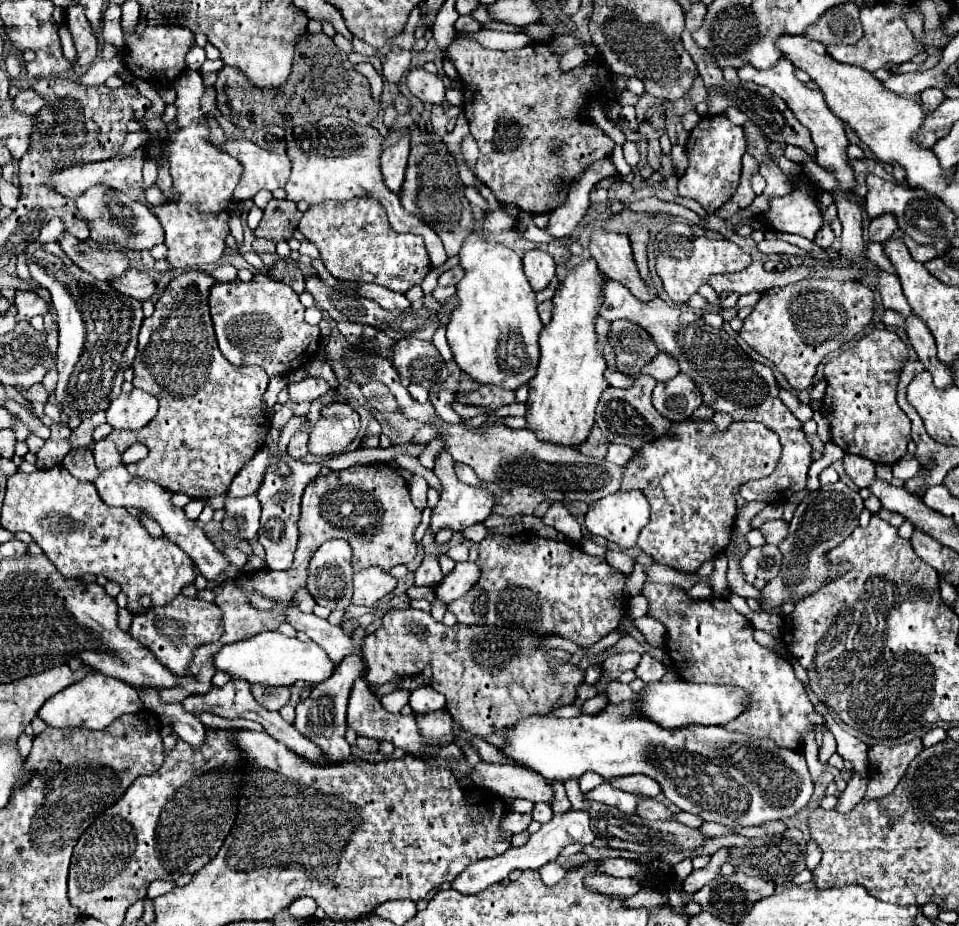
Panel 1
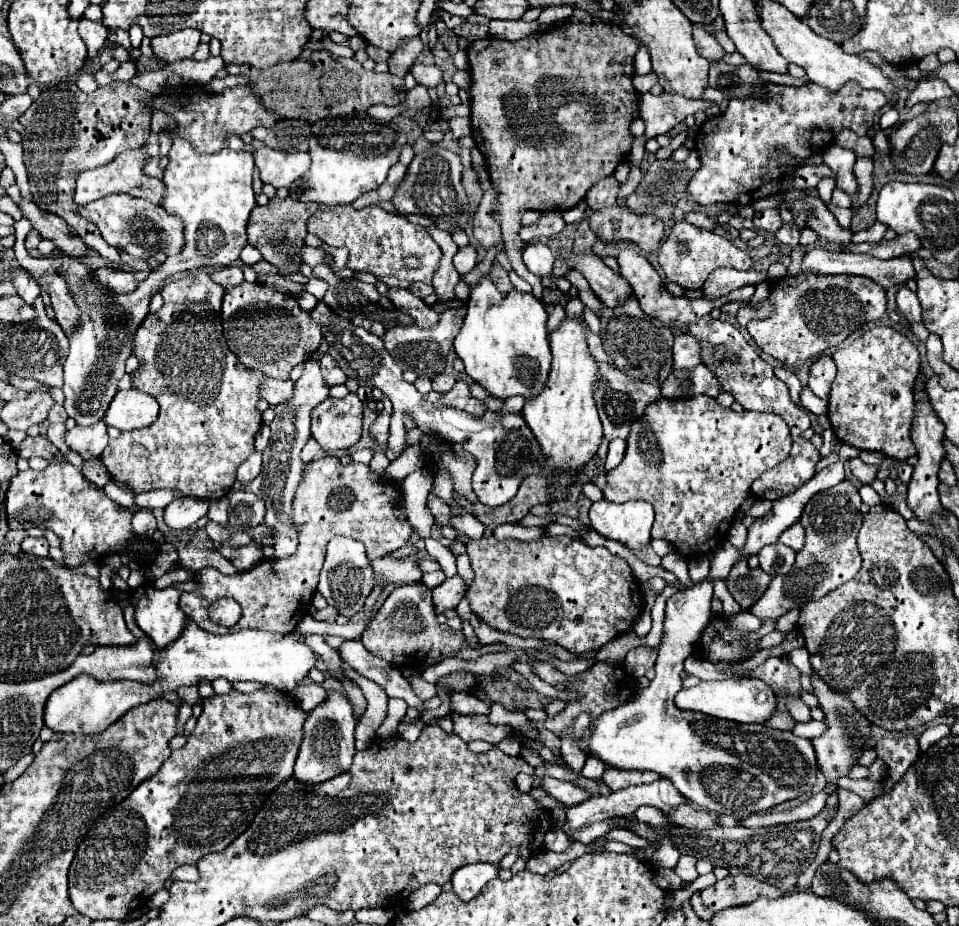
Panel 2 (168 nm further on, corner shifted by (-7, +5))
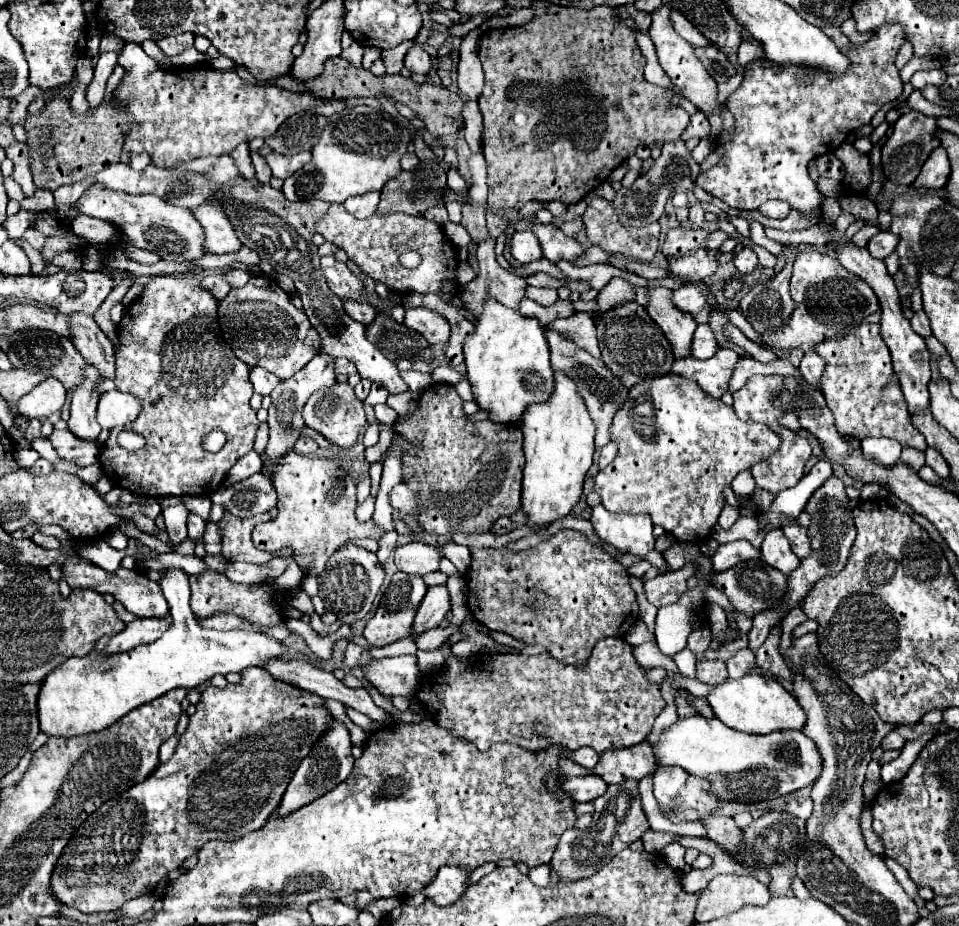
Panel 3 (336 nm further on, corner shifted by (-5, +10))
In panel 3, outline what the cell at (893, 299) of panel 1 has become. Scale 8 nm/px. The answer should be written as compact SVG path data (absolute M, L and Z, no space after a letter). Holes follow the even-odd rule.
M916 311L914 317L910 319L910 323L912 323L912 329L914 329L918 335L922 335L922 337L932 335L932 331L930 331L930 321L928 321L928 317L926 317L924 311Z

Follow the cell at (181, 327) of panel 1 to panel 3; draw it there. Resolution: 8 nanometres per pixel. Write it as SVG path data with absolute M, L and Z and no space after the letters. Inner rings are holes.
M194 273L154 277L146 285L142 297L124 309L124 317L118 325L120 347L116 351L114 381L118 389L140 397L144 407L134 423L112 429L100 451L100 467L114 487L128 489L140 497L182 497L184 493L210 495L224 483L232 465L252 451L254 435L260 423L256 419L256 411L248 405L254 393L252 383L248 381L250 367L240 361L224 341L216 309L216 297L212 297L212 293L200 285L200 277ZM122 429L140 433L146 439L146 445L138 451L122 449L116 443L116 437ZM212 429L226 433L226 445L218 453L208 453L202 449L202 439Z

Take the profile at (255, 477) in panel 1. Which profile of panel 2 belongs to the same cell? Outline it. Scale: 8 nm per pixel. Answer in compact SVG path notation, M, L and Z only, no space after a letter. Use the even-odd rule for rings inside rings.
M254 452L240 468L238 468L238 482L248 484L252 482L258 474L260 474L260 466L262 466L262 454Z

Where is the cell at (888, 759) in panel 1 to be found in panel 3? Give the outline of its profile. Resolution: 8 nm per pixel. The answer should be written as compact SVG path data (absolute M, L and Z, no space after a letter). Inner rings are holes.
M888 733L886 737L884 737L884 741L882 741L882 749L884 751L888 751L888 749L902 749L902 745L904 745L904 737L900 737L898 733Z

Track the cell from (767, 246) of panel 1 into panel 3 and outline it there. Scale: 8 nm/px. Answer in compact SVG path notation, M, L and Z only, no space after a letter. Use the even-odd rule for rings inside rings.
M880 231L876 237L872 237L868 241L868 251L872 253L872 257L876 259L886 259L898 245L898 237L890 231Z

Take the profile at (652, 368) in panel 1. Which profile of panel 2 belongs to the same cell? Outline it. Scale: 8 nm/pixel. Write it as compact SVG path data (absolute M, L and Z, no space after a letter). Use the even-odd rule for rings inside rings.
M678 334L674 338L674 370L692 370L702 364L700 342L690 334Z

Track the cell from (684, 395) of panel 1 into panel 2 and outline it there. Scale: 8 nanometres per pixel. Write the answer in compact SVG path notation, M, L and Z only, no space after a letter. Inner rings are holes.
M704 364L696 366L694 370L678 370L668 376L662 384L662 394L666 398L692 398L698 394L706 394L716 398L720 394L720 382Z

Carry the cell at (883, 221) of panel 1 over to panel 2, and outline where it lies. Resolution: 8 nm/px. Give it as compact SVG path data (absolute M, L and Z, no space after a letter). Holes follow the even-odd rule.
M874 222L870 228L856 232L852 236L852 242L870 242L870 244L874 244L874 242L884 238L884 232L886 232L886 226L882 222Z

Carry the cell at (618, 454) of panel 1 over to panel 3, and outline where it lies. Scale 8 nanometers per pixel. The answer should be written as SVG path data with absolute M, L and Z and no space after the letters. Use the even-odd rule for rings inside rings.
M610 441L608 445L604 445L604 447L602 447L602 453L600 453L600 469L608 467L608 463L612 463L612 461L614 461L616 451L618 451L616 441Z

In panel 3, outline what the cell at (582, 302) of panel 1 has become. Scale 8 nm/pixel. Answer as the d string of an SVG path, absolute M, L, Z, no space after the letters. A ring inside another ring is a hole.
M554 371L554 391L548 401L530 405L522 415L524 433L524 483L522 483L522 509L528 513L528 525L552 523L566 517L582 495L586 471L592 465L596 423L592 421L576 383Z

